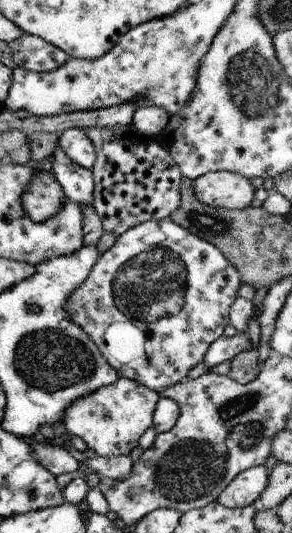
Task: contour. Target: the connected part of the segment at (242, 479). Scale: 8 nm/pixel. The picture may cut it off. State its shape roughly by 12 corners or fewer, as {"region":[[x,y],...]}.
{"region":[[268,470],[241,472],[217,498],[229,509],[250,506],[267,487]]}

